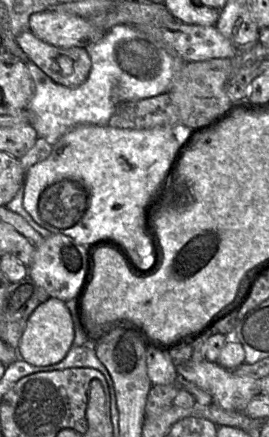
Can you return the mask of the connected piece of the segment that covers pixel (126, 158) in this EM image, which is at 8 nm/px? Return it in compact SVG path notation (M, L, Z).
M79 125L66 132L54 145L50 155L31 166L24 180L23 207L43 228L60 233L84 246L109 239L121 246L138 273L150 272L155 264L150 217L162 207L181 209L188 203L186 189L171 177L175 151L188 127L159 126L130 130L108 125Z

